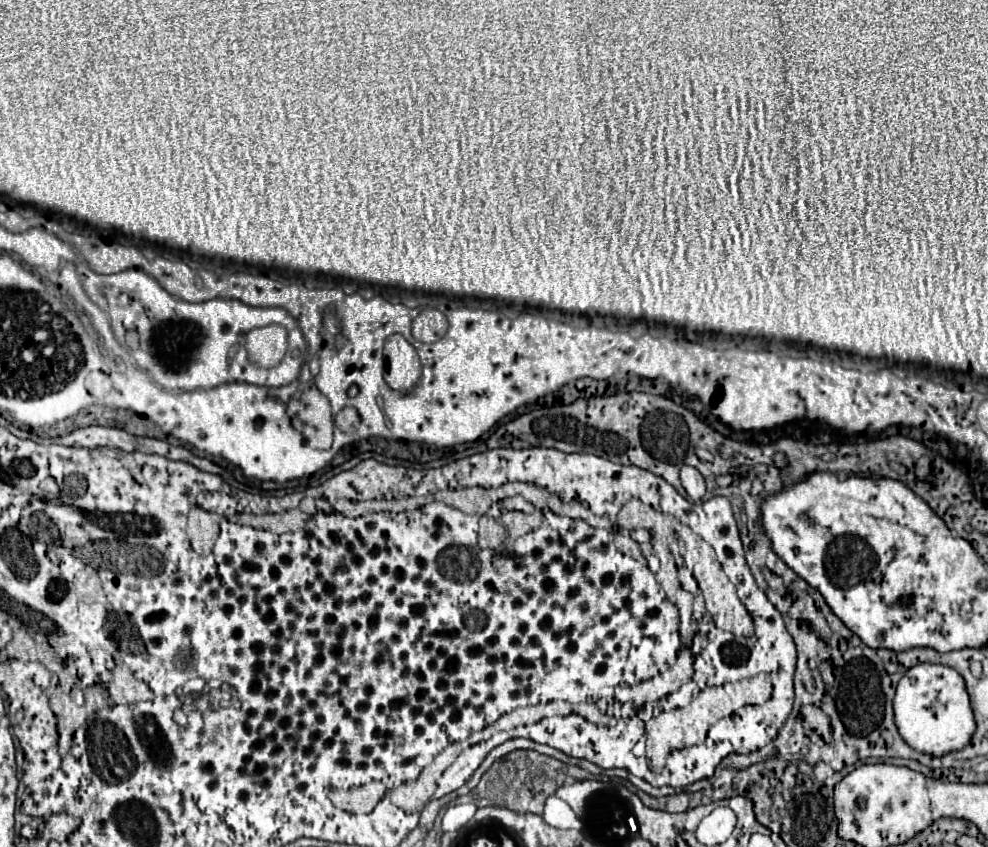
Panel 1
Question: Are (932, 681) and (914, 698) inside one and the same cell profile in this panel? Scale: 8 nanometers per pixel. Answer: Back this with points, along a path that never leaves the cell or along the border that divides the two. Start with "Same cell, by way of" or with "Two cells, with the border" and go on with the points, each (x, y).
Same cell, by way of (926, 687), (914, 696)

